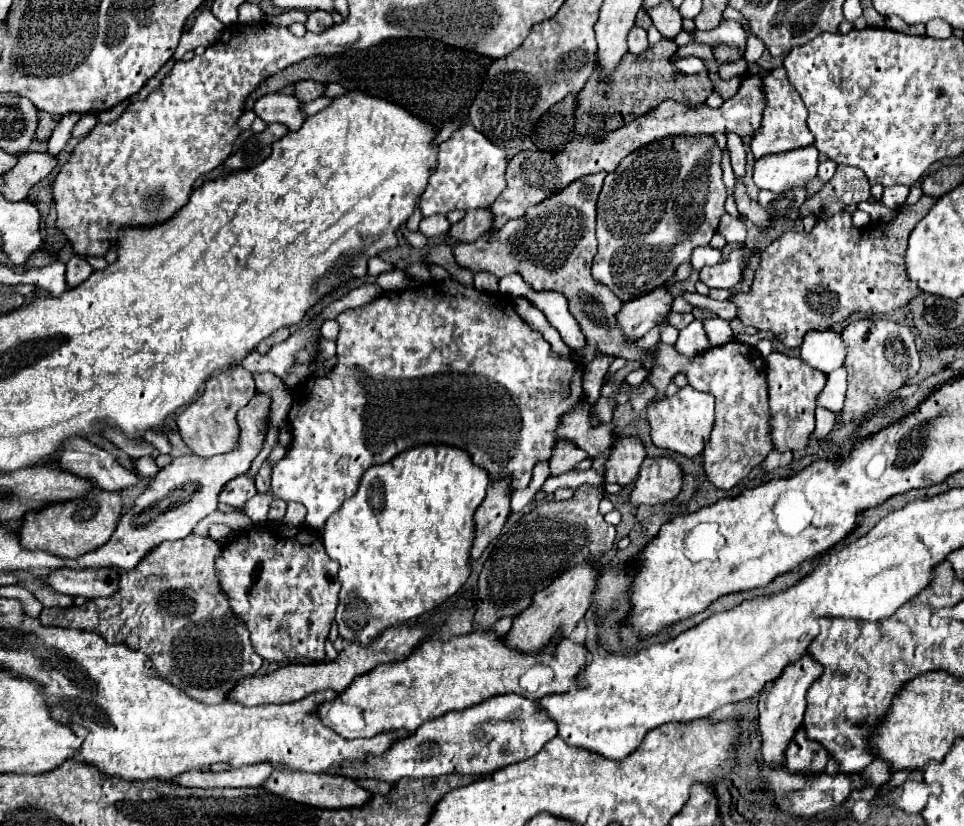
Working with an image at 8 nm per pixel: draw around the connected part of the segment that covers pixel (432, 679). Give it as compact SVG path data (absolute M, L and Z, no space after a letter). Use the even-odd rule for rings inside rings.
M478 628L470 634L452 636L448 640L428 638L412 656L402 662L380 664L376 670L356 678L348 690L338 698L320 706L320 716L326 726L344 738L370 738L386 730L418 730L426 720L438 718L446 712L464 710L476 706L498 694L520 694L538 700L546 694L558 694L572 690L578 672L586 666L588 648L568 638L552 640L540 652L520 652L506 644L506 636L498 636L494 630ZM534 664L552 664L554 678L550 684L536 692L520 688L520 676Z

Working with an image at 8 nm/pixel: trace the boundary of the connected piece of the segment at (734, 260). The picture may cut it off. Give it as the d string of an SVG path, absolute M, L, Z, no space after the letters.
M740 248L732 250L730 256L716 264L716 266L704 266L700 270L700 280L708 288L734 288L742 280L742 262L746 256L754 256L756 250L752 248Z

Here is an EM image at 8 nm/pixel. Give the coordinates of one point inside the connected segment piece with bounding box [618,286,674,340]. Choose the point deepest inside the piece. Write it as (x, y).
(637, 317)

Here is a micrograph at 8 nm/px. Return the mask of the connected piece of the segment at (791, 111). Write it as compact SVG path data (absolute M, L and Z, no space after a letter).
M778 66L764 76L762 90L766 92L766 98L764 98L766 108L762 112L760 128L756 130L756 138L752 138L754 158L760 158L764 154L776 154L776 152L788 152L788 150L812 146L814 136L806 124L808 110L806 110L804 102L800 100L800 94L796 92L796 88L792 88L792 84L784 72L784 66Z

